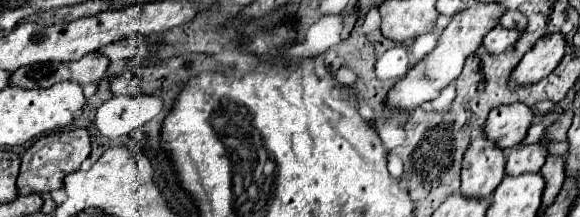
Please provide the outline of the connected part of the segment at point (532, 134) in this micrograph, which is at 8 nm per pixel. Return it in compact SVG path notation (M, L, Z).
M531 124L529 130L527 130L527 136L525 136L525 140L523 140L521 144L529 146L529 144L541 142L543 136L545 136L545 132L547 132L547 128L549 128L549 126L545 126L545 124Z

